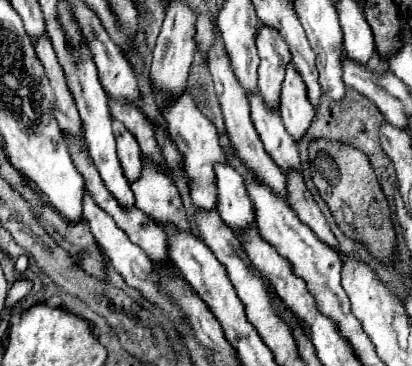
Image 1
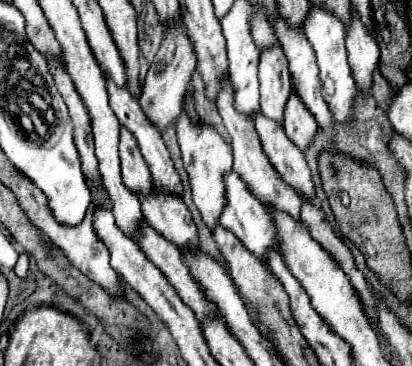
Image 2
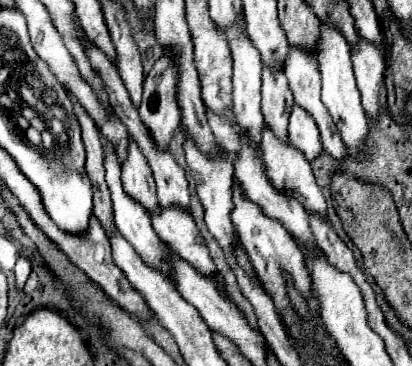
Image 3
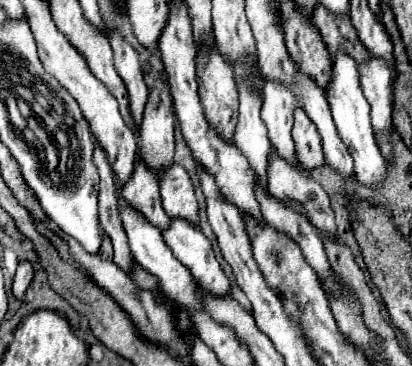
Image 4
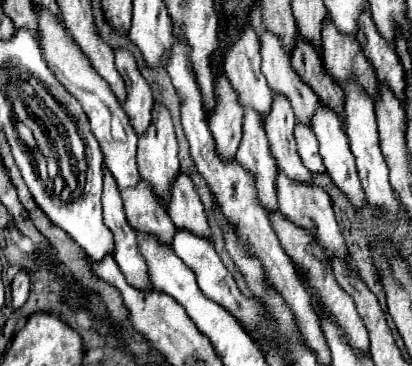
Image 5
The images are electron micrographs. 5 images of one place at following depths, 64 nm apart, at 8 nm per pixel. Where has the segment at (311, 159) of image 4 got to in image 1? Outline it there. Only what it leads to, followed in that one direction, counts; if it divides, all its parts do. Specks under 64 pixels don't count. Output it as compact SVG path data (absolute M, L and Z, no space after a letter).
M292 62L286 66L278 110L280 110L282 122L288 130L288 134L294 140L300 140L314 118L314 110L312 110L312 104L308 100L306 86L304 86L302 78L298 76Z

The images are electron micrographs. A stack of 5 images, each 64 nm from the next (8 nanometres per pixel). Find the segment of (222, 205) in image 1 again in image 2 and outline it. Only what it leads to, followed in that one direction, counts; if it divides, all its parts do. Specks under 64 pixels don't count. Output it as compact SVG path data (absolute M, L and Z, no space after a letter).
M226 172L224 186L226 186L226 204L220 214L220 224L224 228L228 228L258 258L262 258L266 254L266 250L270 250L270 248L276 250L278 244L276 244L276 236L274 236L274 224L272 224L270 216L266 214L266 208L260 204L260 200L246 188L244 180L240 180L240 176L236 172Z

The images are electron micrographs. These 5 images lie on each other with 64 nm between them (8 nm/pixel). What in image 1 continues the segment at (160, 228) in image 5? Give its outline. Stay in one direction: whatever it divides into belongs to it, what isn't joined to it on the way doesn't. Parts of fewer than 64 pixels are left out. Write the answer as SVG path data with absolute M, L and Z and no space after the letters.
M112 118L112 130L116 136L116 150L118 150L118 160L122 164L124 176L132 182L140 176L140 146L136 142L136 138L132 136L132 132L128 132L124 128L124 124L120 124L118 120Z

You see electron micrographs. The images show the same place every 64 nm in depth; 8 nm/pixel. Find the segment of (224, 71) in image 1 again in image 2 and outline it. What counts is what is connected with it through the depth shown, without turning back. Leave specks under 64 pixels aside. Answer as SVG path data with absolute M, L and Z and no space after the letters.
M228 74L220 80L220 92L218 92L216 104L218 104L218 112L220 112L222 120L224 120L224 126L226 126L228 134L230 134L230 138L232 138L234 170L240 174L240 178L246 182L246 186L254 192L254 196L258 196L260 202L264 202L268 206L274 206L274 208L282 208L284 212L288 212L294 218L298 218L300 198L298 198L298 194L296 194L294 188L288 188L288 184L284 184L284 180L280 178L280 174L276 172L276 168L270 164L268 156L262 152L260 138L256 136L256 128L254 128L252 118L248 118L246 114L242 114L242 112L236 110L234 88L232 88L232 80L230 80Z

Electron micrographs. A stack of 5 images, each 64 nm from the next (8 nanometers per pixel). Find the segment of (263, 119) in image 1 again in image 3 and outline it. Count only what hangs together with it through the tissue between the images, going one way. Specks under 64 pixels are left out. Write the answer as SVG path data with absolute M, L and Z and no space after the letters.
M264 124L260 146L262 146L262 158L266 164L266 172L274 184L274 188L278 188L280 192L284 192L284 190L292 192L292 196L296 196L296 200L300 200L308 212L326 216L326 200L314 180L314 174L312 174L312 168L310 168L310 162L306 160L306 156L302 152L296 152L296 148L292 144L288 144L286 140L280 140L268 124Z

